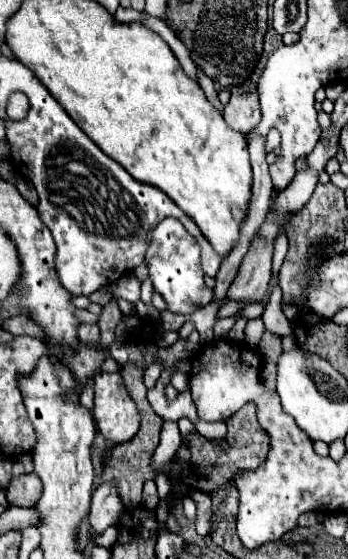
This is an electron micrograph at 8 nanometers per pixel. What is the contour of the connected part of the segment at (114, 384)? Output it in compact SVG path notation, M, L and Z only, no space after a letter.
M119 373L95 375L93 417L101 435L113 443L125 443L139 431L139 413Z

